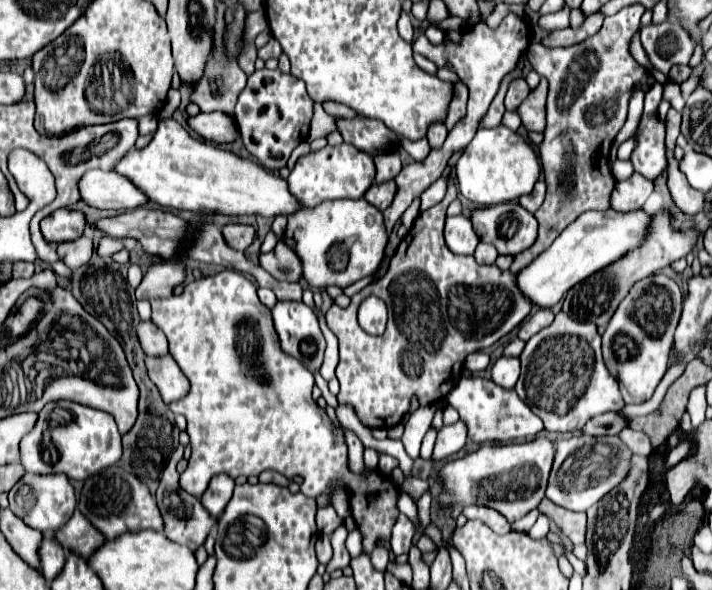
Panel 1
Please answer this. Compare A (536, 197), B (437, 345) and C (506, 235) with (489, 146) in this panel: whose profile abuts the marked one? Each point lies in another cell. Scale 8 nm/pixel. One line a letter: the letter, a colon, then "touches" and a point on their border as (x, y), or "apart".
A: touches (531, 190)
B: touches (455, 185)
C: touches (498, 203)

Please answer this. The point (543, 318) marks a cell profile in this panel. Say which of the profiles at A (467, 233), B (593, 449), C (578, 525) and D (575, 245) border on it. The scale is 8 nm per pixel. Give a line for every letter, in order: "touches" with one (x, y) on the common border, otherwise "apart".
A: apart
B: apart
C: apart
D: touches (542, 308)

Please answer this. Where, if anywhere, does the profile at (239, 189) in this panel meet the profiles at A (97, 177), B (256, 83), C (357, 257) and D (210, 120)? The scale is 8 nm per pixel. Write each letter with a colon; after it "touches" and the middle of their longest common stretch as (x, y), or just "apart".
A: touches (132, 182)
B: touches (264, 166)
C: touches (294, 211)
D: touches (208, 142)

